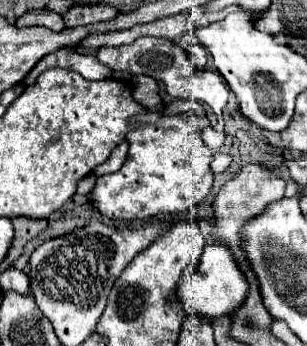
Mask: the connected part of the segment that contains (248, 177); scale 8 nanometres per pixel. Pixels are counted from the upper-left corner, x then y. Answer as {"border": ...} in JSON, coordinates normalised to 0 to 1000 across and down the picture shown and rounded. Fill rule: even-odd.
{"border":[[[795,477],[788,494],[756,523],[743,523],[697,575],[704,656],[697,656],[684,685],[704,697],[730,697],[756,720],[769,754],[795,760],[801,737],[788,731],[788,691],[782,691],[788,656],[801,656],[827,627],[860,616],[860,604],[879,587],[912,581],[925,569],[925,535],[932,529],[912,512],[899,512],[879,488],[866,488],[853,477]]]}

